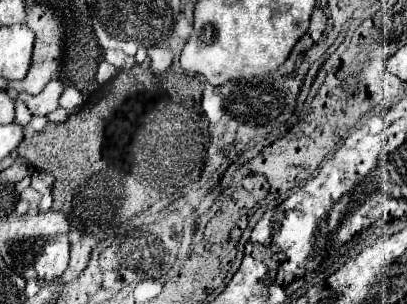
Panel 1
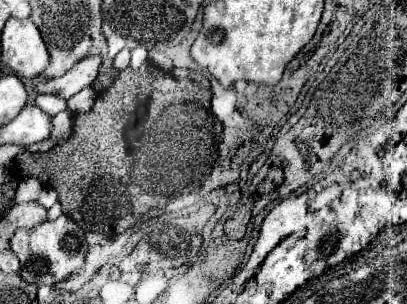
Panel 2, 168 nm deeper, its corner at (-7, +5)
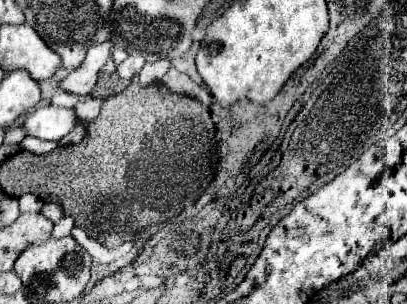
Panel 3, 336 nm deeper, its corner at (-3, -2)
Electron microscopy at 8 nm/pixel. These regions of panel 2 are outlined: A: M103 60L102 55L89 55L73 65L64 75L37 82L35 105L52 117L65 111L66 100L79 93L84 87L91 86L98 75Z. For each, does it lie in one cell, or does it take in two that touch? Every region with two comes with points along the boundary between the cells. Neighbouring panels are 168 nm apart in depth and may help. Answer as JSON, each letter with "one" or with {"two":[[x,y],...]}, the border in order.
{"A":{"two":[[37,94],[57,95],[65,101]]}}

